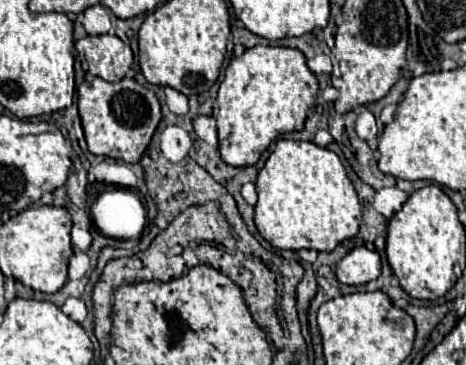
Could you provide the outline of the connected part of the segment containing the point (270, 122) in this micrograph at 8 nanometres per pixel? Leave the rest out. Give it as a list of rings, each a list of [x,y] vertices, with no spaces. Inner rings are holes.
[[[255,45],[245,49],[241,57],[233,57],[225,69],[225,79],[217,93],[217,131],[219,131],[219,151],[225,163],[233,167],[255,165],[261,153],[269,147],[269,143],[283,133],[301,131],[307,111],[315,105],[319,93],[319,83],[311,69],[305,63],[305,55],[299,49],[291,47],[269,47],[269,45]]]

